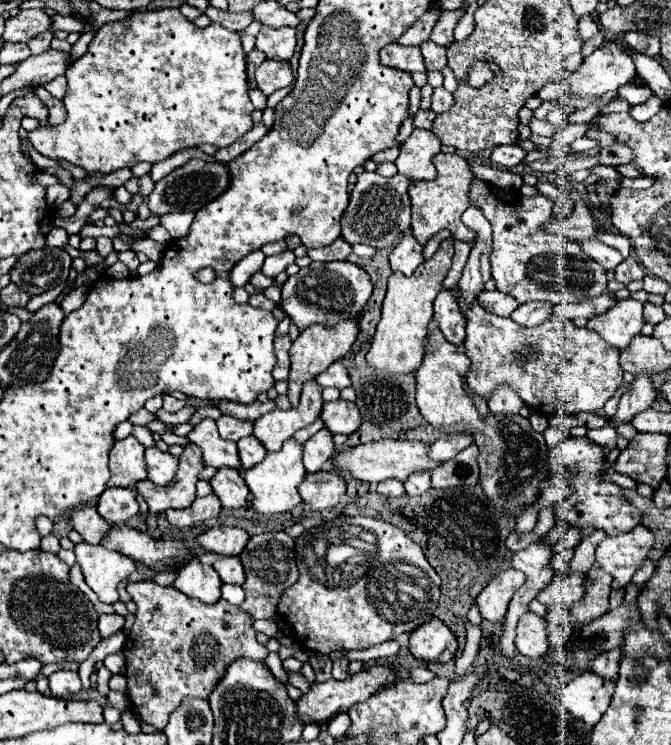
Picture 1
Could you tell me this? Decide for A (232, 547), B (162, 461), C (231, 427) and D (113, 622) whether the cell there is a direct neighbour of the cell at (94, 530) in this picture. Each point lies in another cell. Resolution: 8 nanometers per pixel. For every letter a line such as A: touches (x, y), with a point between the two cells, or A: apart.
A: apart
B: apart
C: apart
D: apart

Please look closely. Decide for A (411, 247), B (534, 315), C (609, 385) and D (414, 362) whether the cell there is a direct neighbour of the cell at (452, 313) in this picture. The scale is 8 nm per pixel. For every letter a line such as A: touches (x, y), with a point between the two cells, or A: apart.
A: apart
B: apart
C: touches (464, 331)
D: touches (432, 305)

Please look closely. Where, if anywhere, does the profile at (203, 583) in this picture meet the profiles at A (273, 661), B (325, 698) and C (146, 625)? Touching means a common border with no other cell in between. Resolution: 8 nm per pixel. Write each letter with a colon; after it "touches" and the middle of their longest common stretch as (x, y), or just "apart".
A: apart
B: apart
C: touches (193, 597)

